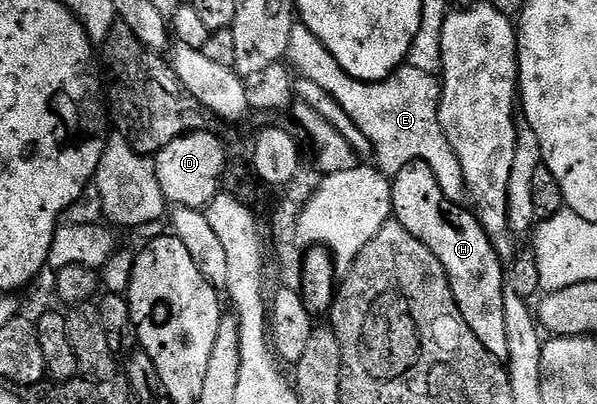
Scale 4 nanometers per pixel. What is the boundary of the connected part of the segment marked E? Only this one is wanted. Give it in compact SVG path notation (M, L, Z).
M299 22L292 25L287 59L292 60L291 67L293 69L296 67L303 79L318 82L318 86L322 86L322 90L331 94L340 103L342 110L346 110L348 117L359 126L362 134L366 134L366 138L370 138L374 149L374 160L377 160L375 163L380 172L389 178L394 178L399 174L401 168L413 162L428 164L432 167L432 173L436 175L436 181L442 186L448 200L456 202L461 199L460 195L465 195L462 166L439 122L441 81L435 75L423 73L422 70L416 70L409 66L401 66L384 80L375 82L356 80L350 74L346 74L346 70L342 70L342 66L338 66L338 62L328 53L326 46L322 46L319 38L307 26Z

